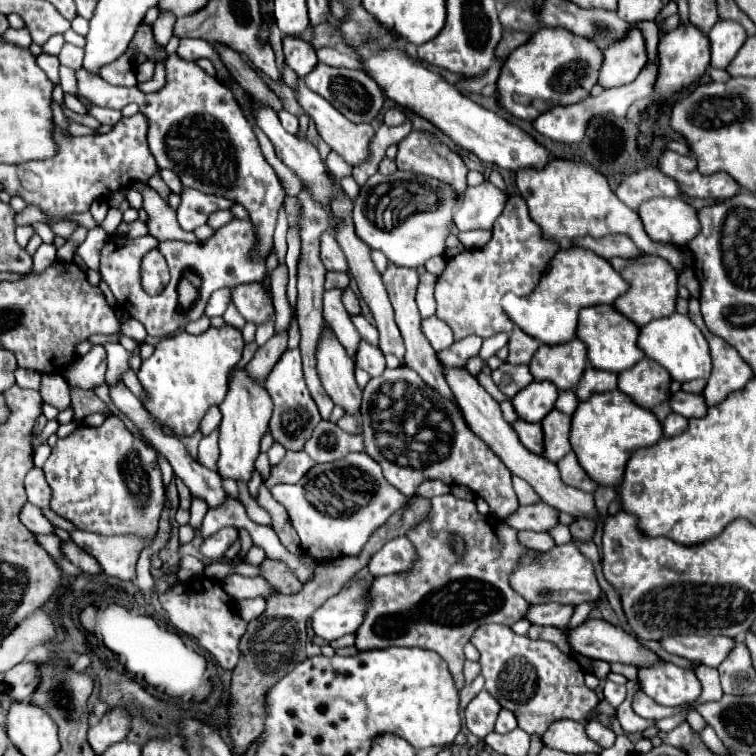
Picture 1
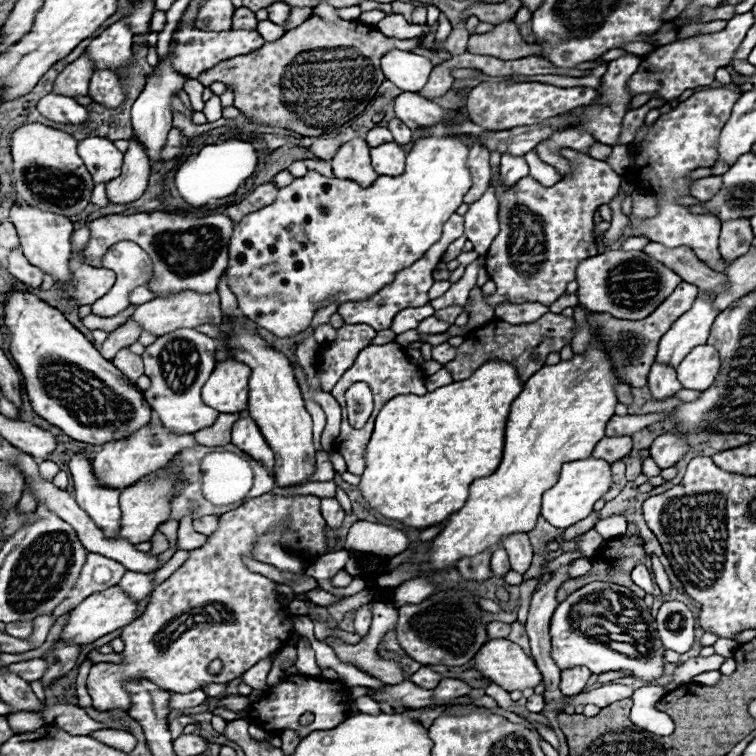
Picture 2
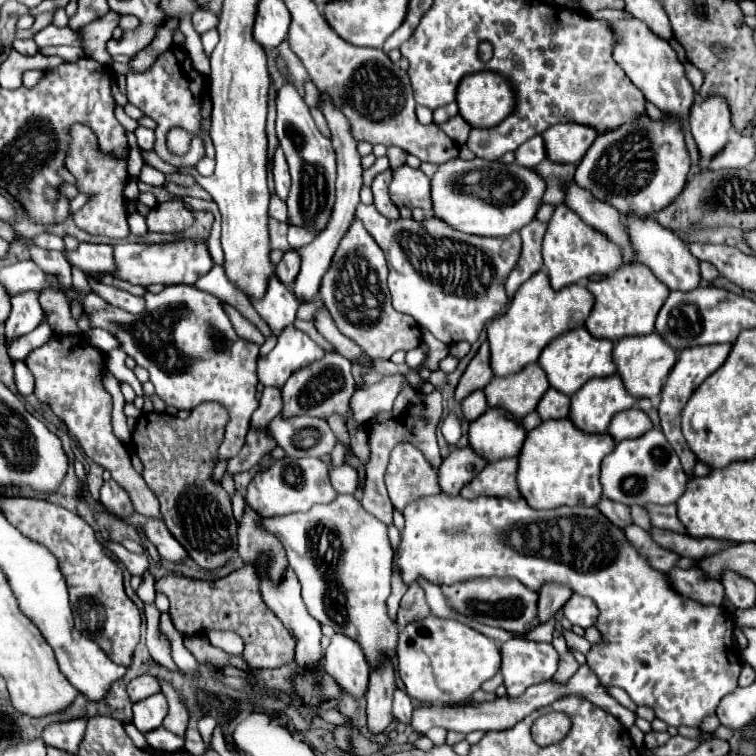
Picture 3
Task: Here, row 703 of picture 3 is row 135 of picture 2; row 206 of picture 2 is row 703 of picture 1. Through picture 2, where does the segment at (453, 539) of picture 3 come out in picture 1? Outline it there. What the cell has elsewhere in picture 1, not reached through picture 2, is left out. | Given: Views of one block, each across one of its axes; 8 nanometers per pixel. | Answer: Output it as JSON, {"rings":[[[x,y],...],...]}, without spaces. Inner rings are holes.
{"rings":[[[658,662],[654,668],[640,668],[638,684],[646,696],[668,708],[692,704],[702,692],[692,670],[678,668],[670,662]]]}

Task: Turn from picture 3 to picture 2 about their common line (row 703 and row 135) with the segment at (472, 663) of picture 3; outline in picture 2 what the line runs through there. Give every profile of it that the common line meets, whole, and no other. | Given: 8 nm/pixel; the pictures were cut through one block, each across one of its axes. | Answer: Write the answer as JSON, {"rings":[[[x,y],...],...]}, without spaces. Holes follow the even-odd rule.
{"rings":[[[462,134],[422,136],[414,140],[406,156],[404,174],[378,176],[370,188],[362,188],[354,180],[326,178],[318,172],[308,172],[290,186],[280,188],[270,206],[236,222],[234,236],[230,238],[226,278],[242,314],[276,336],[294,336],[310,326],[318,308],[330,302],[366,300],[366,296],[374,296],[378,288],[394,280],[398,268],[414,264],[430,244],[440,240],[444,222],[456,212],[472,186],[468,152],[468,140]]]}

